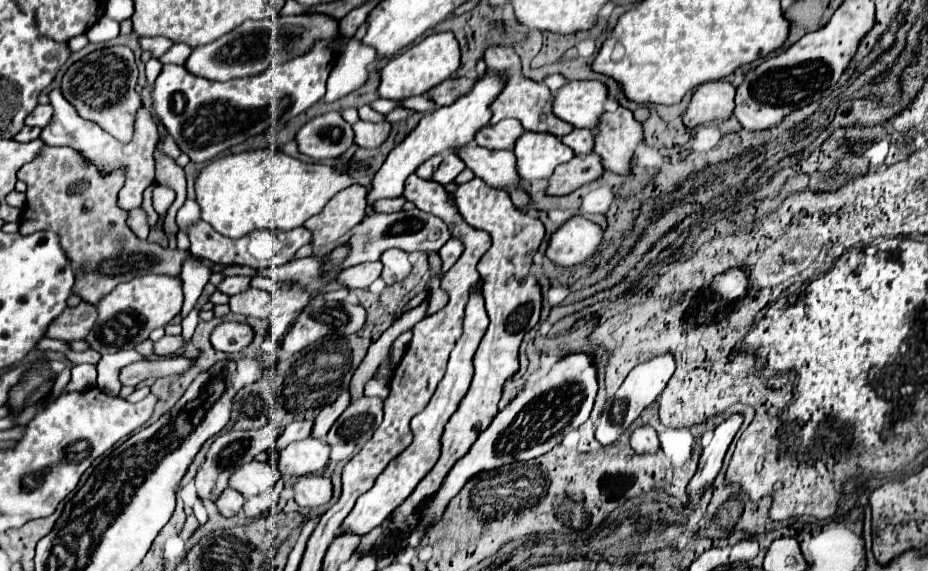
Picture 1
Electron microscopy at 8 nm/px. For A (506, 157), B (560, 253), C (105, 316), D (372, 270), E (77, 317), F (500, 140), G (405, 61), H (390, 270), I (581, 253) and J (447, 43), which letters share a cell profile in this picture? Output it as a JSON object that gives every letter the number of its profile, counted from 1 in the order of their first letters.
{"A":1,"B":2,"C":3,"D":4,"E":5,"F":6,"G":7,"H":8,"I":2,"J":7}

